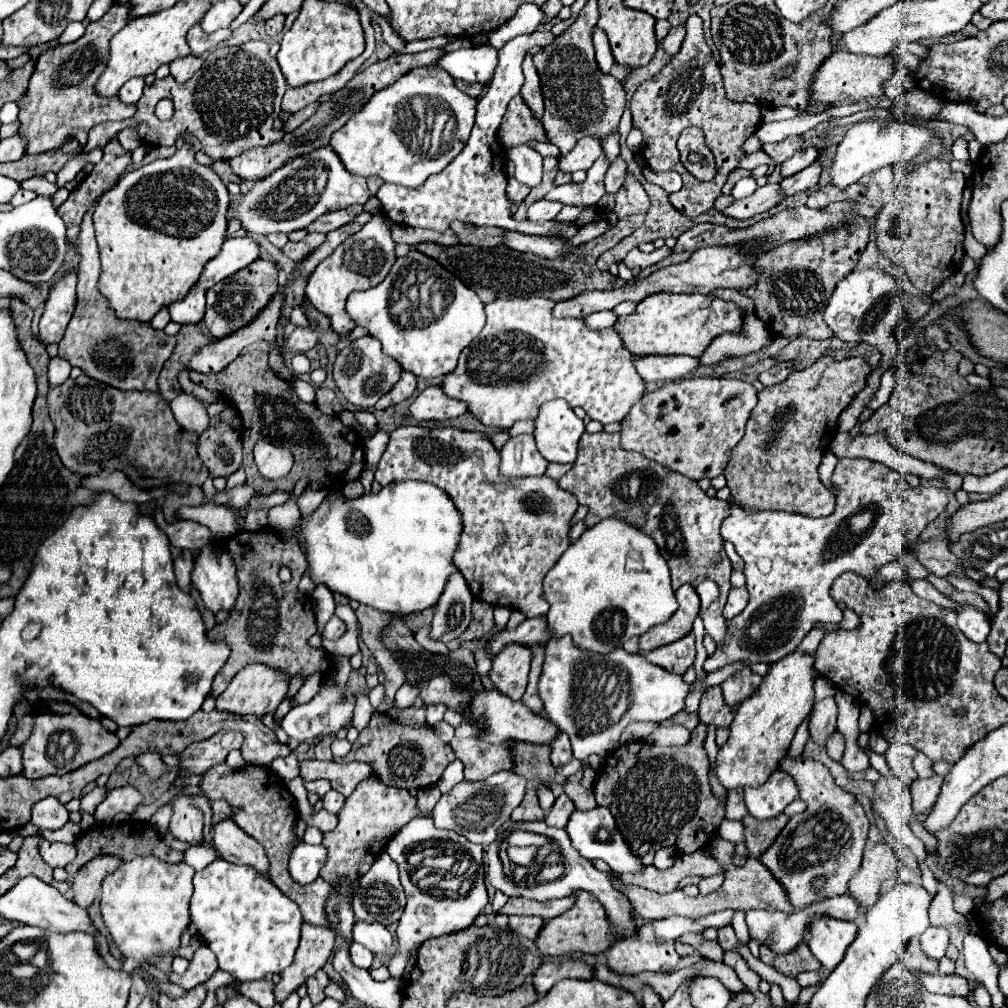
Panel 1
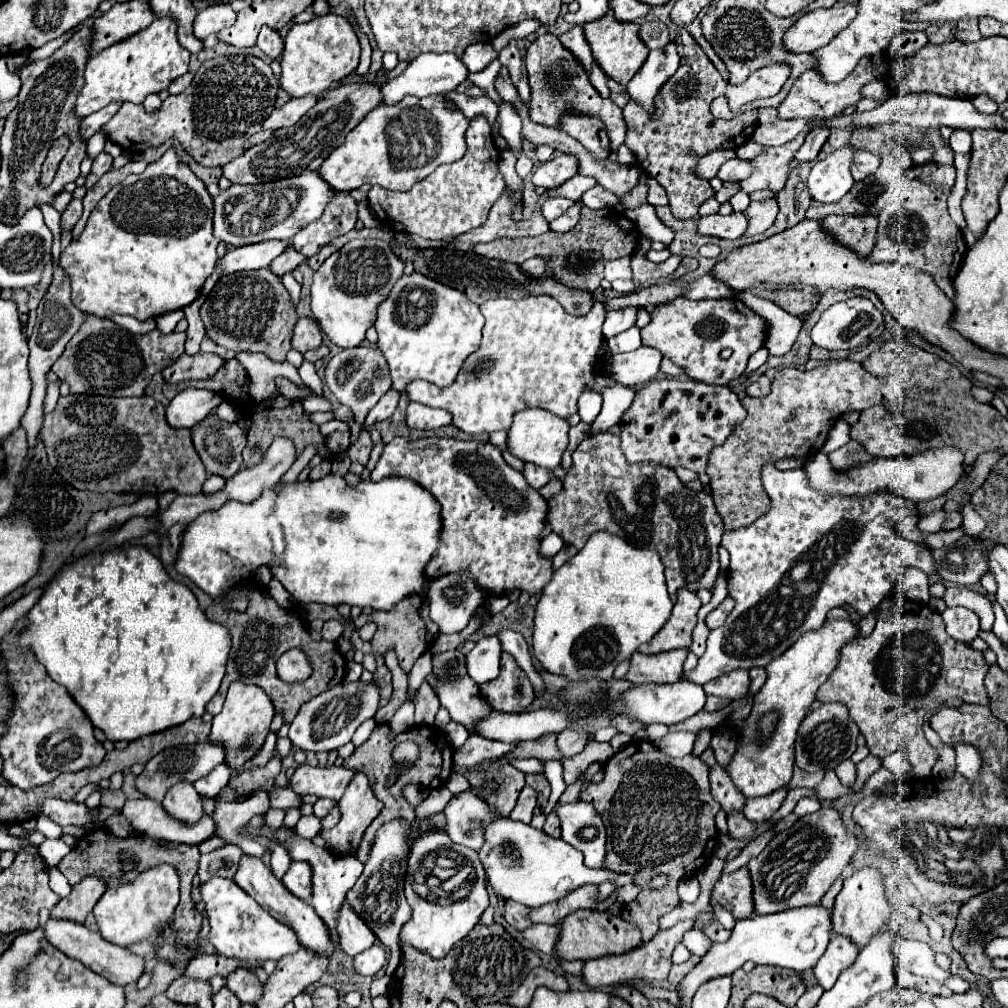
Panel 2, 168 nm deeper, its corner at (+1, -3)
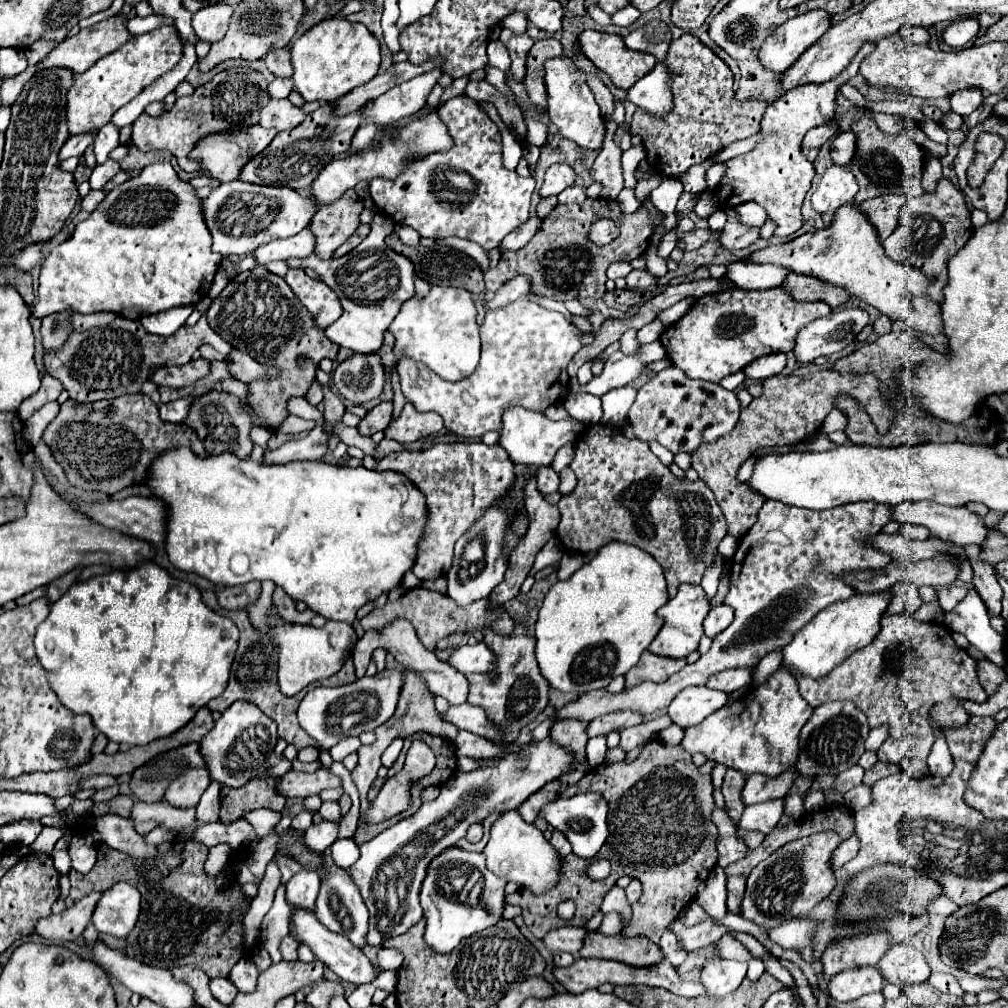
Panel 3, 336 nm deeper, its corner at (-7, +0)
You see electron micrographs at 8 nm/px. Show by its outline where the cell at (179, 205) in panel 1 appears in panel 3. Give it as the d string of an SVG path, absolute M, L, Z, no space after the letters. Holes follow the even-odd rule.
M169 161L151 163L137 177L117 185L85 221L77 223L75 233L43 261L39 301L33 307L33 315L45 317L71 307L77 313L111 311L127 319L141 319L171 307L199 303L207 295L221 263L221 255L211 249L211 233L201 201L195 187L181 179Z

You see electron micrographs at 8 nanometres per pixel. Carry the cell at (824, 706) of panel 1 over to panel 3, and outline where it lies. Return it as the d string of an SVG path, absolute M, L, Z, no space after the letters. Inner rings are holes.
M829 701L813 709L813 715L803 725L799 735L799 757L797 771L801 775L839 775L845 769L857 765L865 753L865 739L869 735L867 715L859 711L851 701Z

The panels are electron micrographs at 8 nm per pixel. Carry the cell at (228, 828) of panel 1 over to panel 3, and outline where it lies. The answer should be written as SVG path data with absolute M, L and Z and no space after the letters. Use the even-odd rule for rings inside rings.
M293 907L291 909L291 925L295 927L295 933L299 937L299 941L307 943L311 947L311 951L315 953L315 957L319 961L323 961L331 971L335 971L343 981L349 981L353 985L363 985L363 983L369 983L375 979L375 971L373 971L373 965L371 961L361 953L361 949L353 947L353 943L343 937L341 933L333 933L329 931L315 915L315 911L311 909L301 909L301 907Z

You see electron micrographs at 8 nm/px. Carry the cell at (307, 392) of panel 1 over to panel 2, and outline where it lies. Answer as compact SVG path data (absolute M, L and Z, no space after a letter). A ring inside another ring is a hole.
M310 397L302 401L302 407L305 412L314 413L318 411L334 412L333 405L324 397Z

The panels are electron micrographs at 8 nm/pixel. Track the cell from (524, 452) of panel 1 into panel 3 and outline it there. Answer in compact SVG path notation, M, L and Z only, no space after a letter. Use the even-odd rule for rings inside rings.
M537 467L537 487L543 495L559 489L559 475L553 471L553 467Z

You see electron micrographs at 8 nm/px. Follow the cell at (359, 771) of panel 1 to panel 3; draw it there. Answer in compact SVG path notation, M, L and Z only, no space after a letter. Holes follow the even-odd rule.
M321 767L315 773L303 773L303 771L289 771L277 781L277 791L285 797L309 797L317 795L323 789L335 789L343 787L341 779L333 775L329 769Z

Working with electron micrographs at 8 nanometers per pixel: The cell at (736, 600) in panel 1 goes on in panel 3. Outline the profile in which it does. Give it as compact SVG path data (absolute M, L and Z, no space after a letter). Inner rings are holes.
M729 605L713 607L713 609L709 611L709 615L705 617L705 623L703 623L705 635L707 635L707 637L715 637L715 635L719 635L723 629L727 629L727 627L731 625L733 615L735 615L735 609L729 607Z

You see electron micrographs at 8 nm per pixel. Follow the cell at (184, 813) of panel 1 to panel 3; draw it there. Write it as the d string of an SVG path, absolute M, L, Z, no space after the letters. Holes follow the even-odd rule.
M191 769L185 775L179 775L165 793L165 801L169 801L173 807L197 807L201 795L205 793L211 777L207 769Z

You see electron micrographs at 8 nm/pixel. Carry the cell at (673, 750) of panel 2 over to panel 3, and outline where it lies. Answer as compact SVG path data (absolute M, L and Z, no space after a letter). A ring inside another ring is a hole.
M781 667L767 683L753 687L743 699L721 707L699 725L687 727L681 747L691 755L703 753L707 759L739 769L745 775L763 773L773 777L797 763L799 731L811 713L813 707L799 695L797 679Z

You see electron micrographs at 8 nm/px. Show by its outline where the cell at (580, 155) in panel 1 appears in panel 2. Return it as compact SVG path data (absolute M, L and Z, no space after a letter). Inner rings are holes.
M561 154L559 158L543 162L533 172L533 184L551 190L551 188L561 186L563 182L567 182L575 174L577 174L577 160L569 154Z

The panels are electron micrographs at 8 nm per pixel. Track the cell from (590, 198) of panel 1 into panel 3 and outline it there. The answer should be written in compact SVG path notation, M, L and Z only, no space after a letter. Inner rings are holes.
M569 57L551 59L545 67L545 85L549 93L549 117L557 125L561 135L575 141L579 147L601 149L605 141L605 119L593 99L591 89L587 87L583 71L575 69Z

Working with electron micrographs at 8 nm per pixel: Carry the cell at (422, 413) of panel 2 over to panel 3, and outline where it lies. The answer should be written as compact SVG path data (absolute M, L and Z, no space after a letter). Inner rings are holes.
M407 403L397 419L385 429L385 437L399 443L411 443L425 435L439 433L443 429L443 417L439 413L417 413L417 409Z

